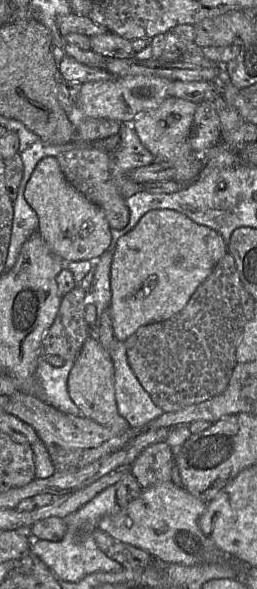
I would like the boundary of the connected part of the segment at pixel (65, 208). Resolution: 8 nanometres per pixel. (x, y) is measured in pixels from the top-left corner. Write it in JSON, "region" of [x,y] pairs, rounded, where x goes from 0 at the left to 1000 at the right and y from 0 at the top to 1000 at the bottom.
{"region":[[[214,267],[148,275],[101,311],[93,333],[148,368],[152,397],[249,445],[370,443],[424,421],[432,387],[405,360],[257,306]]]}

